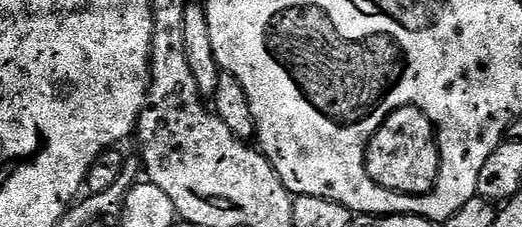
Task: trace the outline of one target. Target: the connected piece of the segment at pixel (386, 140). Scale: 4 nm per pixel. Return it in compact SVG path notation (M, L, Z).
M425 109L401 111L377 131L367 147L367 153L363 149L361 165L365 177L373 183L373 187L405 199L429 201L429 197L435 197L439 193L441 173L447 165L439 121L435 121Z

